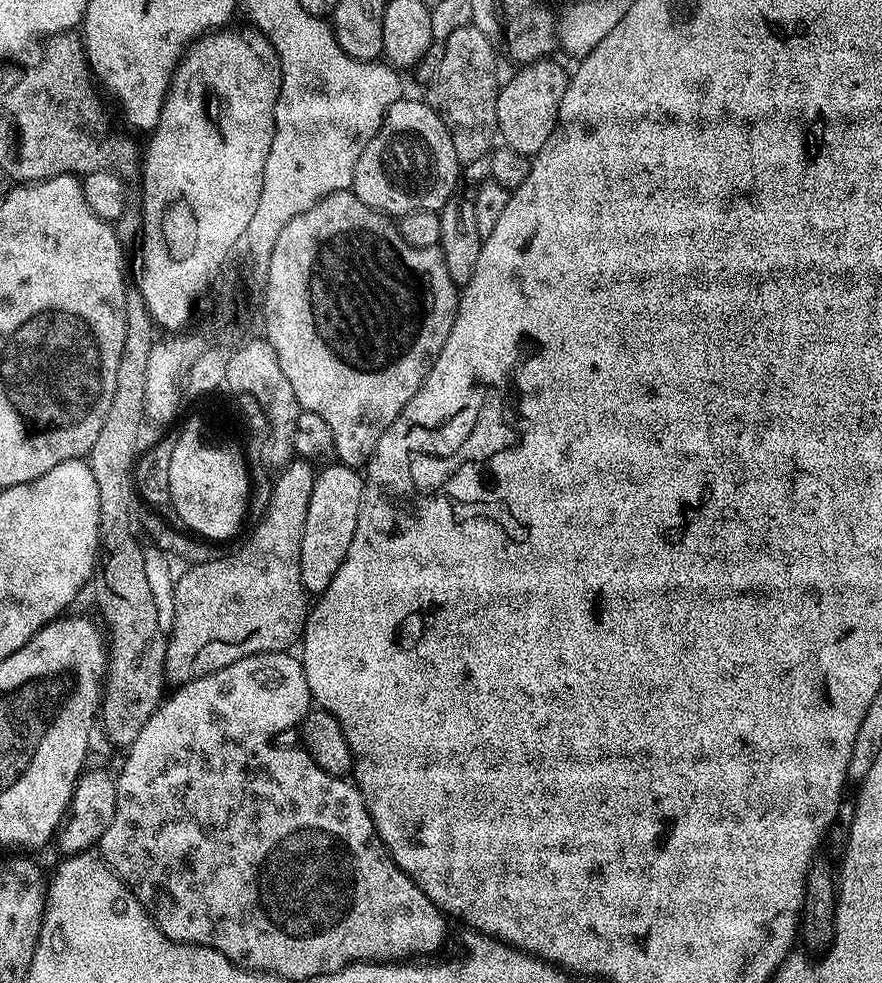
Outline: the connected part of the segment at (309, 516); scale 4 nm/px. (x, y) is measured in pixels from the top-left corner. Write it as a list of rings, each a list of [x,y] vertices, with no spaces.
[[[332,462],[317,471],[310,510],[306,512],[306,530],[302,530],[300,569],[305,592],[319,594],[334,582],[334,576],[346,558],[346,550],[350,550],[350,542],[354,542],[363,497],[364,476],[357,469]]]

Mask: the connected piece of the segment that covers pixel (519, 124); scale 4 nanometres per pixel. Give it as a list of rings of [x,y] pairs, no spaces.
[[[535,60],[528,62],[533,62],[533,64],[528,64],[525,68],[516,68],[512,73],[510,82],[501,87],[497,94],[499,139],[507,147],[518,150],[518,154],[526,154],[530,158],[540,152],[542,146],[546,146],[546,138],[550,138],[550,134],[554,130],[558,118],[558,106],[562,106],[562,94],[566,94],[566,86],[570,75],[569,69],[564,69],[556,60]]]

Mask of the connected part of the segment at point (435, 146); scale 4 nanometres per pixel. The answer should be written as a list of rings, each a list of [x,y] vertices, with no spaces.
[[[401,98],[390,106],[384,125],[370,138],[358,166],[354,166],[351,191],[366,206],[399,218],[414,210],[439,212],[457,191],[462,163],[454,152],[447,126],[423,99]]]

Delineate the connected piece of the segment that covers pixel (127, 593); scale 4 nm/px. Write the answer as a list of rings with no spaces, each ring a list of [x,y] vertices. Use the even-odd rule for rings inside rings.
[[[138,294],[128,297],[126,306],[126,342],[122,348],[122,362],[118,362],[118,386],[114,386],[114,402],[110,402],[110,414],[106,414],[106,422],[102,424],[102,434],[98,434],[98,442],[94,442],[86,459],[92,467],[94,482],[98,482],[98,506],[100,507],[100,551],[98,553],[98,575],[95,577],[96,604],[108,622],[110,635],[108,658],[108,674],[102,689],[102,701],[98,713],[99,727],[104,727],[104,736],[120,750],[126,750],[138,738],[142,726],[150,722],[150,714],[158,710],[165,699],[166,685],[166,652],[168,636],[158,626],[158,611],[154,606],[154,596],[150,592],[149,579],[146,576],[145,547],[136,541],[132,533],[134,528],[134,512],[132,503],[137,503],[138,493],[134,473],[136,461],[142,451],[141,433],[146,424],[144,399],[146,398],[146,370],[149,365],[150,350],[154,343],[154,325],[144,299]]]

